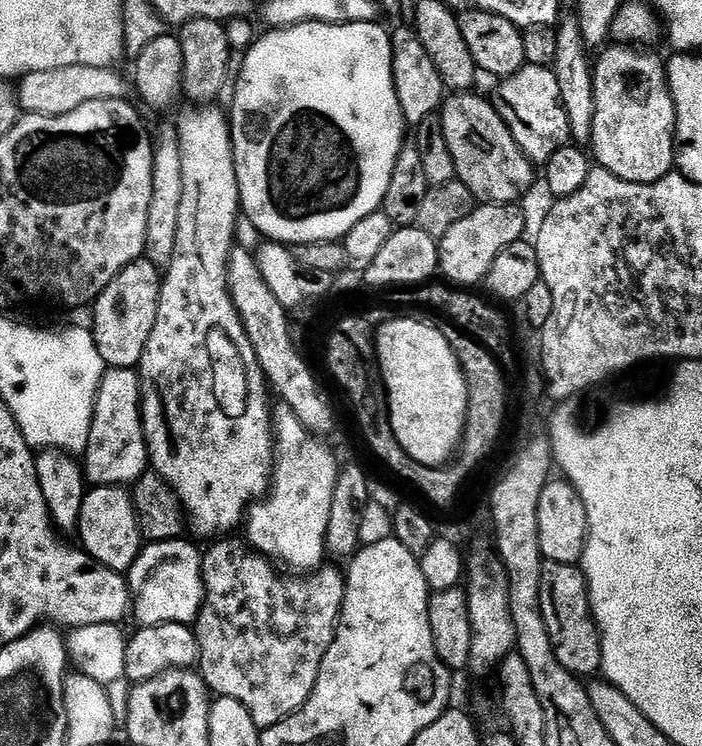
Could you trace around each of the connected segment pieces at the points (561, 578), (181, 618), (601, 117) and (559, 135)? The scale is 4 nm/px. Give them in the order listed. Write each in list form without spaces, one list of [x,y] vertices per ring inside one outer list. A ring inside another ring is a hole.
[[[554,564],[543,569],[540,575],[539,610],[559,664],[580,678],[595,671],[597,673],[601,669],[600,638],[595,621],[589,617],[587,584],[581,573],[573,570],[571,565]]]
[[[179,538],[145,543],[143,548],[140,549],[132,568],[127,571],[126,577],[137,625],[145,628],[158,627],[159,624],[164,623],[195,625],[197,617],[200,616],[200,607],[204,605],[204,557],[201,549],[196,549],[186,539]]]
[[[613,43],[599,53],[600,61],[595,61],[592,78],[592,140],[591,155],[596,155],[595,163],[610,174],[626,182],[653,184],[669,175],[674,168],[674,141],[676,139],[676,111],[672,97],[668,95],[666,64],[652,52],[639,52],[639,47]]]
[[[525,63],[512,76],[503,77],[499,84],[494,100],[496,111],[528,161],[544,166],[556,151],[569,147],[573,139],[572,123],[560,98],[560,80],[551,67]]]

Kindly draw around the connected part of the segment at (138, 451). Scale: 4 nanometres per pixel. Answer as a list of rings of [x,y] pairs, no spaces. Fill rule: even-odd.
[[[131,368],[107,369],[97,392],[94,406],[93,425],[90,426],[88,448],[82,455],[82,471],[89,485],[100,487],[121,487],[135,485],[150,468],[150,440],[144,434],[145,417],[140,417],[141,379]]]

